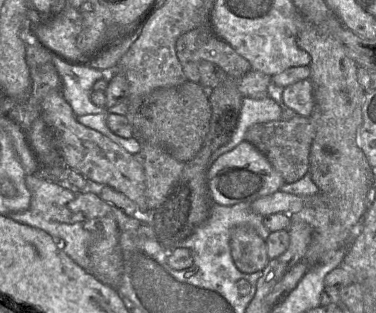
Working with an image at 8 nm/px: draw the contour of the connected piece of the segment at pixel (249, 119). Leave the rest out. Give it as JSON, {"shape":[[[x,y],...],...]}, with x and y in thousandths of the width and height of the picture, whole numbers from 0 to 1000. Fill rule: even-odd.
{"shape":[[[649,310],[630,406],[606,457],[582,470],[559,502],[559,530],[574,508],[622,476],[652,447],[652,425],[662,406],[684,393],[739,387],[750,380],[745,335],[721,310],[670,316]]]}

